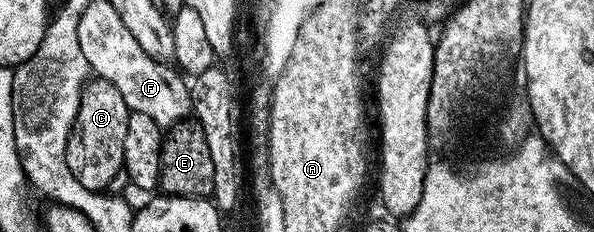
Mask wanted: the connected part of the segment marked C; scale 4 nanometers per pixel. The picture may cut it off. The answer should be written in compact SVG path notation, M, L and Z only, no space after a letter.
M98 77L85 82L66 152L70 172L83 187L104 192L116 177L121 177L129 113L126 100L122 100L122 92L118 92L114 84Z

